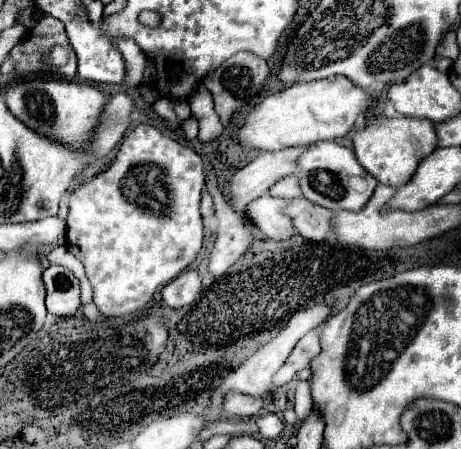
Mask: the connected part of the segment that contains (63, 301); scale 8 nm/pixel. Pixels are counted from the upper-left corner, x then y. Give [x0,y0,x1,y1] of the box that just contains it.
[43,264,81,316]

